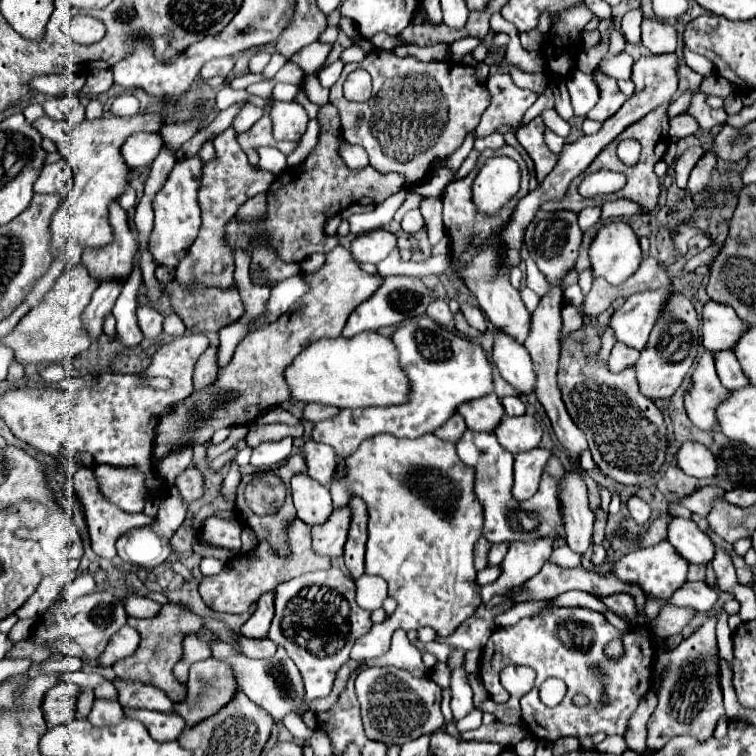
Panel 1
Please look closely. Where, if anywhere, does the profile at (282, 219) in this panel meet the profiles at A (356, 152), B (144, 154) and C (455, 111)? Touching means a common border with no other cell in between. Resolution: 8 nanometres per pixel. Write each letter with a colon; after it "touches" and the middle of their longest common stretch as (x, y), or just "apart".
A: touches (345, 163)
B: apart
C: touches (390, 171)

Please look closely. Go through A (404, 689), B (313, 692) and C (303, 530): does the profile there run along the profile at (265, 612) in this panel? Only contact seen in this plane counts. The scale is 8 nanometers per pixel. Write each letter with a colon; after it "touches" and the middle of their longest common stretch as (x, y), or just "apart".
A: apart
B: touches (273, 614)
C: touches (261, 595)

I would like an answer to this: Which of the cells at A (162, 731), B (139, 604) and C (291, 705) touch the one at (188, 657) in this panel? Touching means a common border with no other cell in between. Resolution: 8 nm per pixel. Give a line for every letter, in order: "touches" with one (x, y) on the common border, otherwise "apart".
A: apart
B: apart
C: touches (209, 645)

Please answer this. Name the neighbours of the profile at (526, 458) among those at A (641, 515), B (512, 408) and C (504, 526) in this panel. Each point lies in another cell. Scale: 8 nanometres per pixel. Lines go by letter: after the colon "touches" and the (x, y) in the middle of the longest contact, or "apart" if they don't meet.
A: apart
B: apart
C: touches (538, 483)

